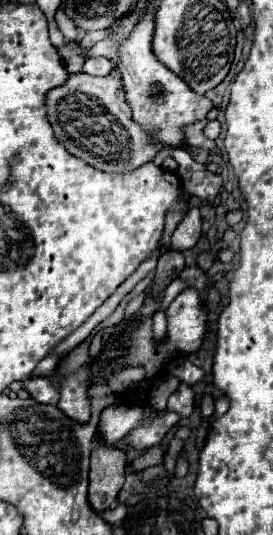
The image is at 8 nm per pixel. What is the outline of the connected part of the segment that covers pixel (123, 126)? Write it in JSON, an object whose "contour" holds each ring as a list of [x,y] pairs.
{"contour":[[[115,63],[111,65],[113,71],[105,77],[69,73],[63,85],[47,91],[45,105],[57,141],[63,143],[71,155],[81,157],[101,171],[125,173],[141,167],[147,161],[153,161],[163,145],[145,143],[145,131],[141,131],[141,127],[137,127],[129,115],[129,107],[123,97],[121,73]]]}

